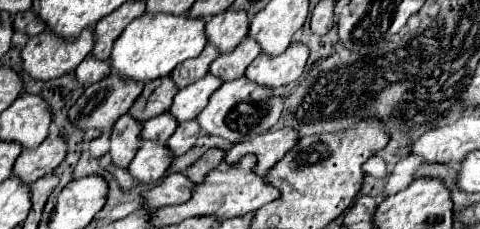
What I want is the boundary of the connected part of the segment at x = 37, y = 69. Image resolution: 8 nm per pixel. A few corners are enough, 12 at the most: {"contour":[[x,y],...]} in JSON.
{"contour":[[93,28],[75,40],[49,30],[21,50],[35,80],[73,72],[93,48]]}

